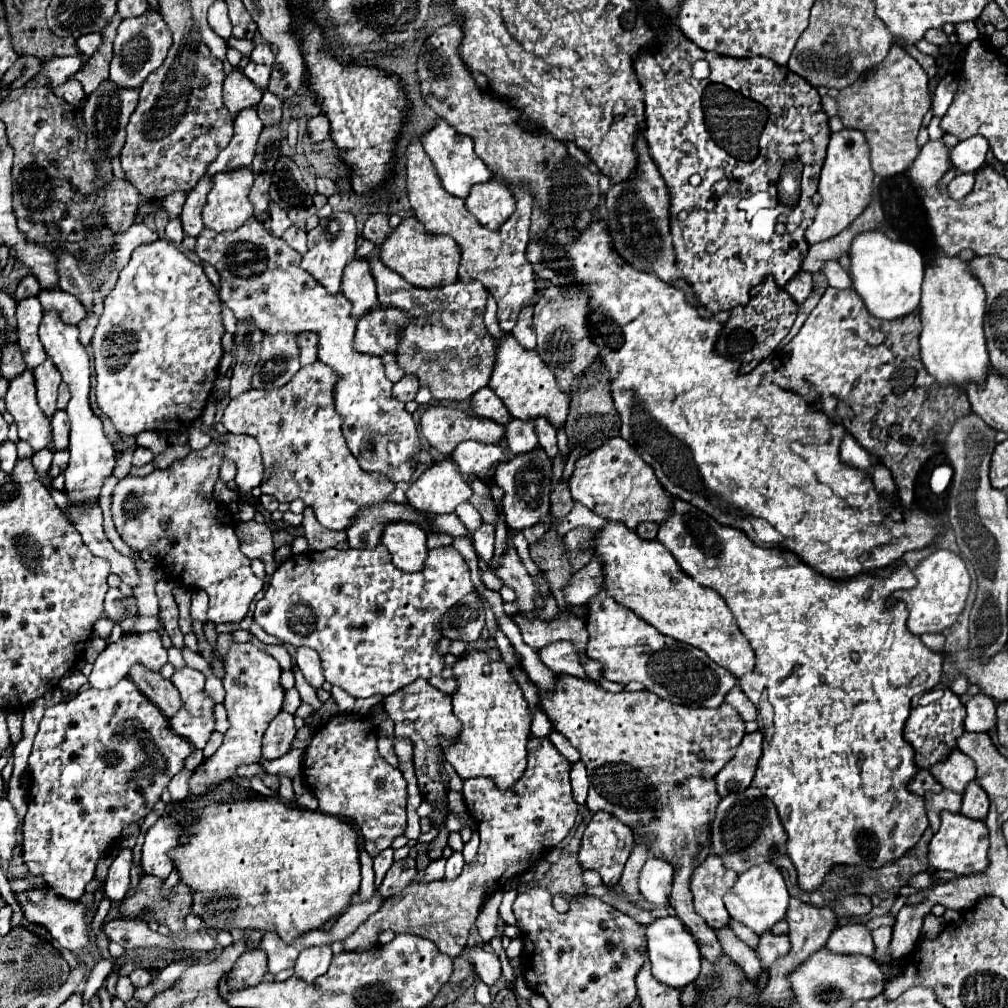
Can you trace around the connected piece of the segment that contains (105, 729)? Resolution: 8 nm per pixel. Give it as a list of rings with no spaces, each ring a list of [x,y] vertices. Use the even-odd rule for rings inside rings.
[[[121,679],[115,687],[107,689],[107,691],[99,691],[99,689],[87,689],[81,691],[79,695],[75,695],[71,701],[61,701],[59,705],[47,707],[45,715],[39,723],[39,731],[35,735],[35,743],[33,743],[33,751],[29,757],[29,809],[25,815],[25,823],[23,823],[23,845],[21,845],[21,855],[25,865],[29,867],[31,875],[35,877],[43,877],[59,895],[71,899],[71,901],[79,901],[85,893],[85,885],[95,877],[95,865],[97,859],[111,847],[115,847],[121,831],[131,825],[131,823],[143,823],[145,815],[153,809],[155,801],[161,797],[163,789],[169,785],[169,781],[183,769],[185,759],[191,755],[193,747],[187,745],[187,741],[183,741],[183,737],[175,737],[175,733],[171,733],[171,729],[167,729],[167,719],[165,715],[159,711],[159,707],[155,707],[137,687],[131,679]]]

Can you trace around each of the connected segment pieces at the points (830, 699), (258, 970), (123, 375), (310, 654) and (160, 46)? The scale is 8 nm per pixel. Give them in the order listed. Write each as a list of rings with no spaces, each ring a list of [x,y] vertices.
[[[675,499],[675,509],[673,509],[673,517],[667,519],[667,523],[663,523],[659,527],[659,535],[657,539],[673,553],[673,557],[677,559],[679,567],[683,569],[683,573],[687,573],[689,577],[697,579],[701,585],[715,589],[725,603],[729,605],[729,609],[733,611],[733,615],[737,617],[737,625],[743,631],[743,635],[749,639],[751,647],[755,649],[757,655],[757,665],[755,671],[747,677],[739,679],[739,685],[743,689],[743,693],[757,705],[759,697],[763,691],[769,693],[769,703],[775,709],[775,733],[771,737],[771,741],[763,741],[763,755],[759,759],[757,771],[755,771],[755,785],[777,805],[781,823],[789,835],[787,839],[787,851],[789,851],[789,859],[793,861],[793,865],[797,867],[797,875],[799,875],[799,887],[807,893],[817,891],[827,873],[833,869],[833,865],[867,865],[871,869],[881,869],[887,863],[897,861],[899,857],[903,857],[907,851],[911,851],[919,839],[923,837],[925,829],[929,827],[927,815],[925,815],[925,805],[923,805],[923,797],[909,793],[907,785],[909,781],[917,775],[919,767],[915,765],[915,751],[913,747],[903,739],[903,725],[909,717],[909,705],[911,705],[911,697],[917,693],[927,693],[931,691],[943,675],[943,657],[931,649],[927,649],[921,639],[913,633],[907,631],[905,621],[907,621],[907,607],[905,603],[895,603],[891,609],[887,609],[887,599],[893,591],[897,589],[911,589],[915,587],[915,577],[911,573],[909,567],[899,565],[889,577],[881,579],[881,577],[873,577],[871,573],[861,573],[853,579],[847,581],[833,581],[833,579],[825,579],[823,575],[815,573],[813,569],[809,569],[807,565],[803,565],[801,561],[797,561],[797,557],[791,557],[789,553],[779,553],[779,549],[763,549],[753,545],[743,533],[735,531],[735,529],[727,529],[723,525],[719,525],[717,521],[707,519],[705,515],[701,515],[695,507],[687,505],[685,501]]]
[[[253,949],[253,951],[245,951],[237,963],[233,965],[233,969],[227,975],[227,985],[231,989],[247,989],[247,987],[255,987],[263,981],[267,973],[267,955],[261,949]]]
[[[157,239],[155,243],[137,247],[133,251],[129,263],[125,265],[125,269],[119,273],[119,279],[117,279],[113,291],[105,297],[105,311],[99,317],[99,325],[91,339],[93,359],[95,359],[95,375],[97,375],[97,389],[95,389],[97,405],[103,411],[103,415],[107,415],[111,419],[117,433],[139,435],[141,431],[181,431],[181,429],[187,431],[191,427],[191,423],[201,417],[205,403],[213,391],[213,383],[217,379],[217,367],[223,357],[223,347],[221,347],[223,333],[225,333],[225,327],[223,327],[223,319],[221,319],[219,293],[217,293],[217,287],[203,273],[203,267],[193,263],[191,259],[187,259],[173,243],[169,243],[165,239]]]
[[[297,647],[295,659],[297,659],[297,665],[303,671],[305,679],[309,681],[309,685],[319,689],[323,685],[323,673],[321,673],[323,669],[321,669],[321,661],[319,661],[319,655],[315,653],[315,649]]]
[[[149,9],[139,17],[123,19],[117,27],[117,35],[113,41],[113,61],[111,61],[111,75],[109,79],[117,85],[129,85],[129,87],[141,87],[141,83],[147,79],[149,73],[153,73],[167,57],[167,51],[171,49],[171,31],[167,29],[167,23],[163,17]]]

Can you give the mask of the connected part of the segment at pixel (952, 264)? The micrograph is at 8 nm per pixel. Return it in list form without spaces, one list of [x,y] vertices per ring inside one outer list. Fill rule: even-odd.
[[[937,251],[927,267],[925,267],[925,281],[923,281],[923,295],[919,305],[919,317],[923,323],[921,331],[921,359],[925,363],[925,369],[931,377],[935,377],[941,385],[957,385],[961,389],[967,387],[969,381],[983,383],[989,367],[989,353],[985,349],[985,335],[983,335],[983,317],[985,317],[985,291],[981,283],[971,273],[967,261],[959,259],[959,255],[945,255],[943,251]]]

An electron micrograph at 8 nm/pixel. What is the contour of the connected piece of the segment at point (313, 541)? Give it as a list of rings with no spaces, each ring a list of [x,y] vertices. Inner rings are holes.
[[[305,509],[303,523],[301,525],[303,525],[303,531],[305,531],[305,537],[309,541],[309,549],[311,551],[325,551],[325,549],[331,549],[337,543],[343,543],[347,539],[345,537],[345,531],[329,531],[329,529],[323,529],[315,521],[313,509]]]

